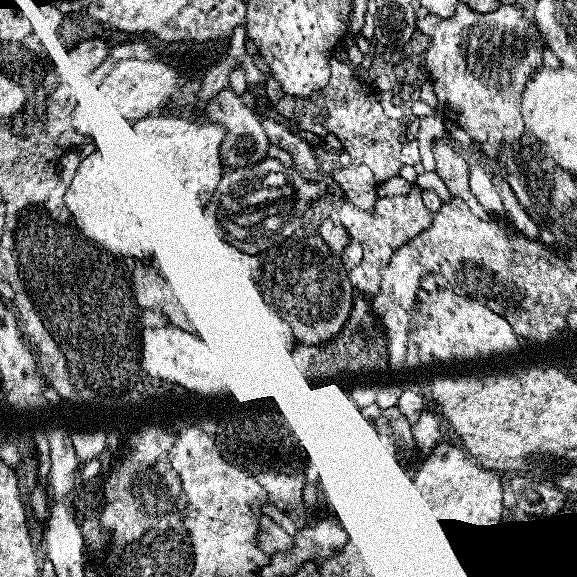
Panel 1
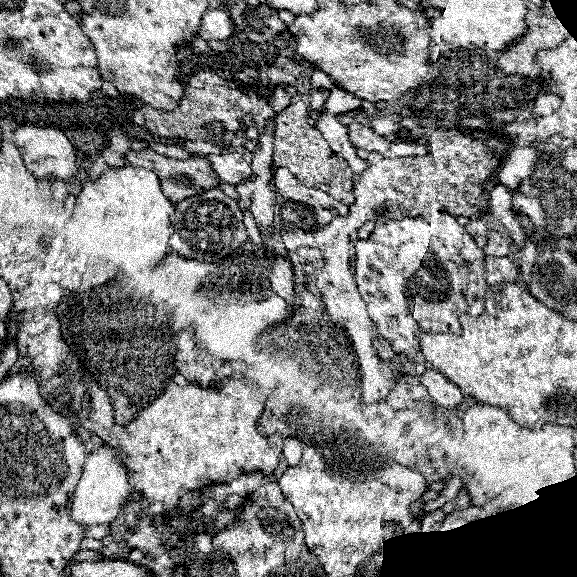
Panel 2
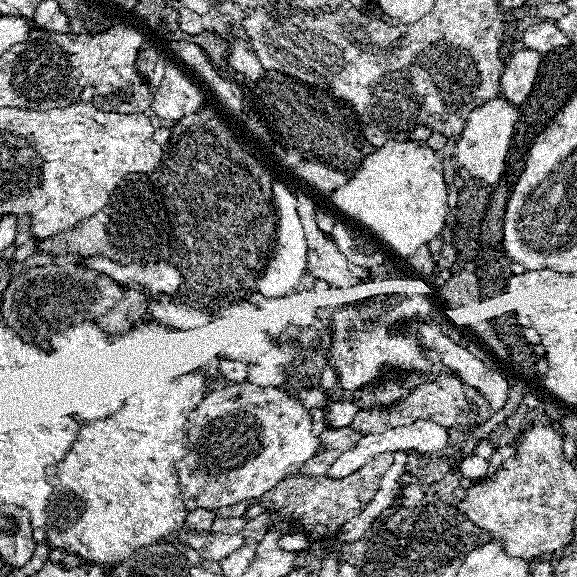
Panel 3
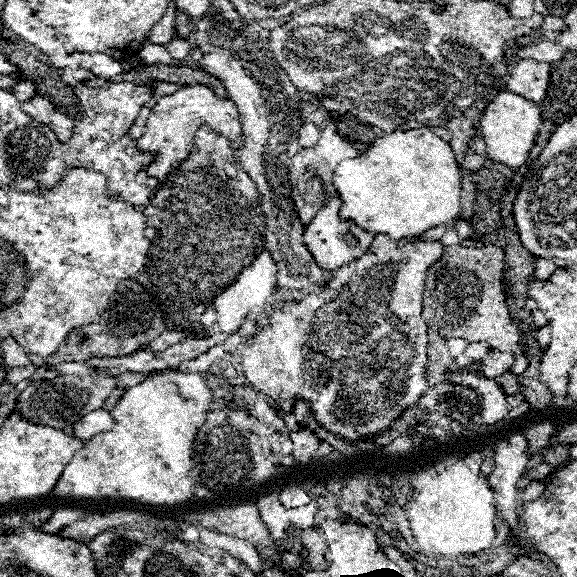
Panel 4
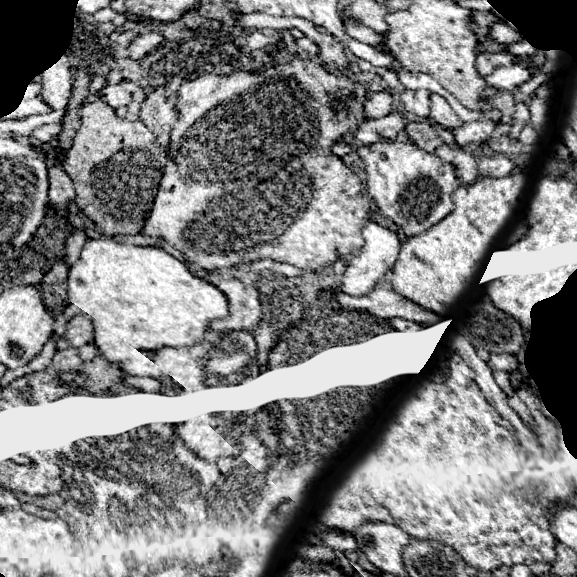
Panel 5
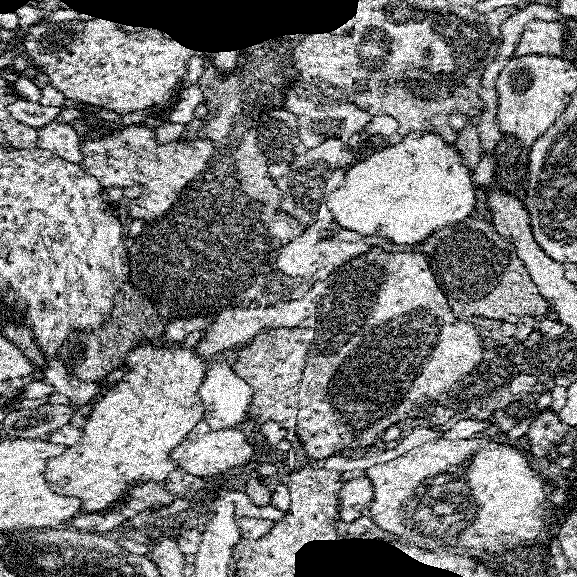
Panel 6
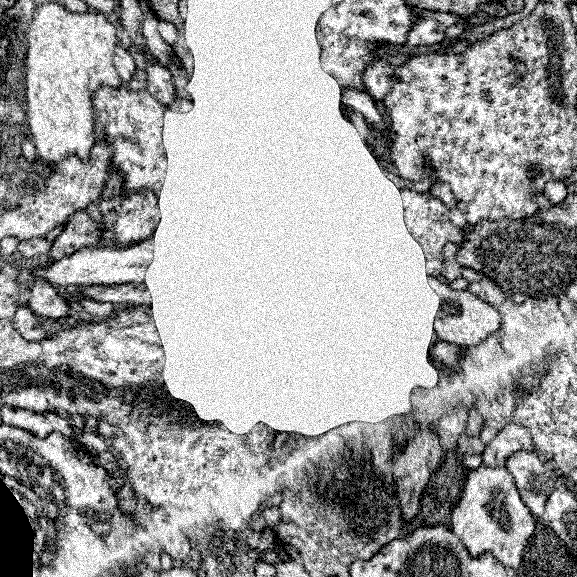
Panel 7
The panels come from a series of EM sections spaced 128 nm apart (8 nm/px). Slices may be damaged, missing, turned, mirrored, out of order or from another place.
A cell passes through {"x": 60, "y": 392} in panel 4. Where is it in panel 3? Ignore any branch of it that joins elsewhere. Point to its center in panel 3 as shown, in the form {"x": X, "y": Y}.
{"x": 42, "y": 301}

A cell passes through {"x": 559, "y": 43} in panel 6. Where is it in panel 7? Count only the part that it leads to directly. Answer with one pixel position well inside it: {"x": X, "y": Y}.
{"x": 534, "y": 484}

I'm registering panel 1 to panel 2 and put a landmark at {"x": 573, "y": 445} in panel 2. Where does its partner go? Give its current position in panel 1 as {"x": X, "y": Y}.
{"x": 515, "y": 498}

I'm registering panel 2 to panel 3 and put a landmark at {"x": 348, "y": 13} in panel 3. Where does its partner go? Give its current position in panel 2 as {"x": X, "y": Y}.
{"x": 11, "y": 357}

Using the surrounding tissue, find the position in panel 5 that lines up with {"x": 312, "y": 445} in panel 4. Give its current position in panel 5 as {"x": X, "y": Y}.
{"x": 334, "y": 132}

